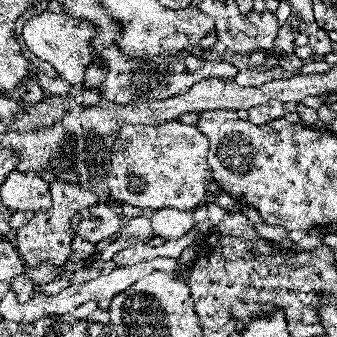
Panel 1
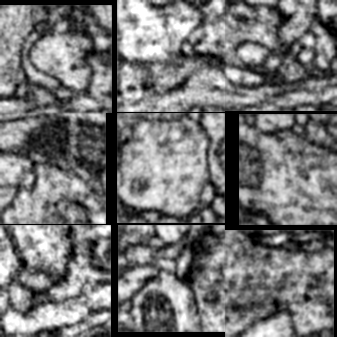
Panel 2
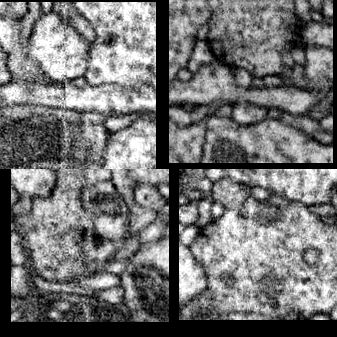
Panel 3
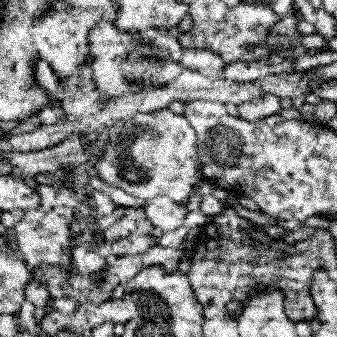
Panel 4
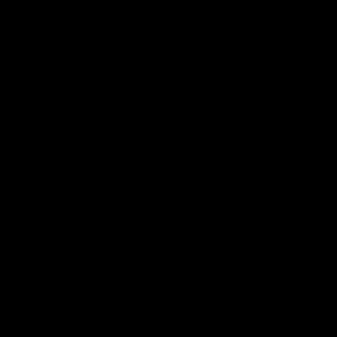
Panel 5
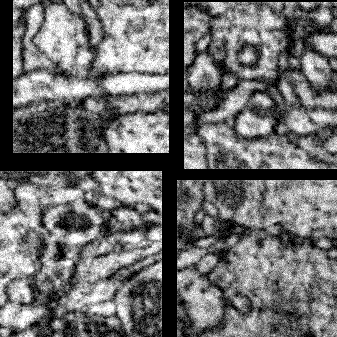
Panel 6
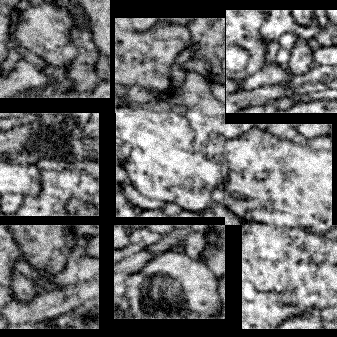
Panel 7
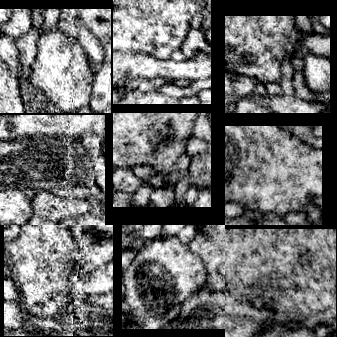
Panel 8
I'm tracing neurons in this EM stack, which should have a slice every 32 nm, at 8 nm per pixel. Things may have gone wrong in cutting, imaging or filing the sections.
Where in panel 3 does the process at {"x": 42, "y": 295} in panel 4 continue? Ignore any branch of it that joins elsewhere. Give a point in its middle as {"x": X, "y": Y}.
{"x": 19, "y": 282}

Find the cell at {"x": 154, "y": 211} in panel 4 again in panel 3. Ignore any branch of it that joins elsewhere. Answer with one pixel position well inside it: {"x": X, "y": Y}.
{"x": 188, "y": 215}

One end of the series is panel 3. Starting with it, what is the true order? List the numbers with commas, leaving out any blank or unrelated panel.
3, 8, 6, 7, 2, 1, 4

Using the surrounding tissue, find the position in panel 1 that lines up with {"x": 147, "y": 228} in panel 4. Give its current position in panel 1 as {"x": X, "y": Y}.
{"x": 150, "y": 238}

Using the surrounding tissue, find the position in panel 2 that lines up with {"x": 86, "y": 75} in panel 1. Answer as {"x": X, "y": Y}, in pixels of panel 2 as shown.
{"x": 89, "y": 84}

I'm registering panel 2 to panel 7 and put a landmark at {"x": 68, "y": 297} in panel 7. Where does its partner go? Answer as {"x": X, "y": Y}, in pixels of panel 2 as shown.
{"x": 71, "y": 309}

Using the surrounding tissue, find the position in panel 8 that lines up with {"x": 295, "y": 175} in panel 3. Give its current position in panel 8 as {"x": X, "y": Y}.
{"x": 269, "y": 185}

